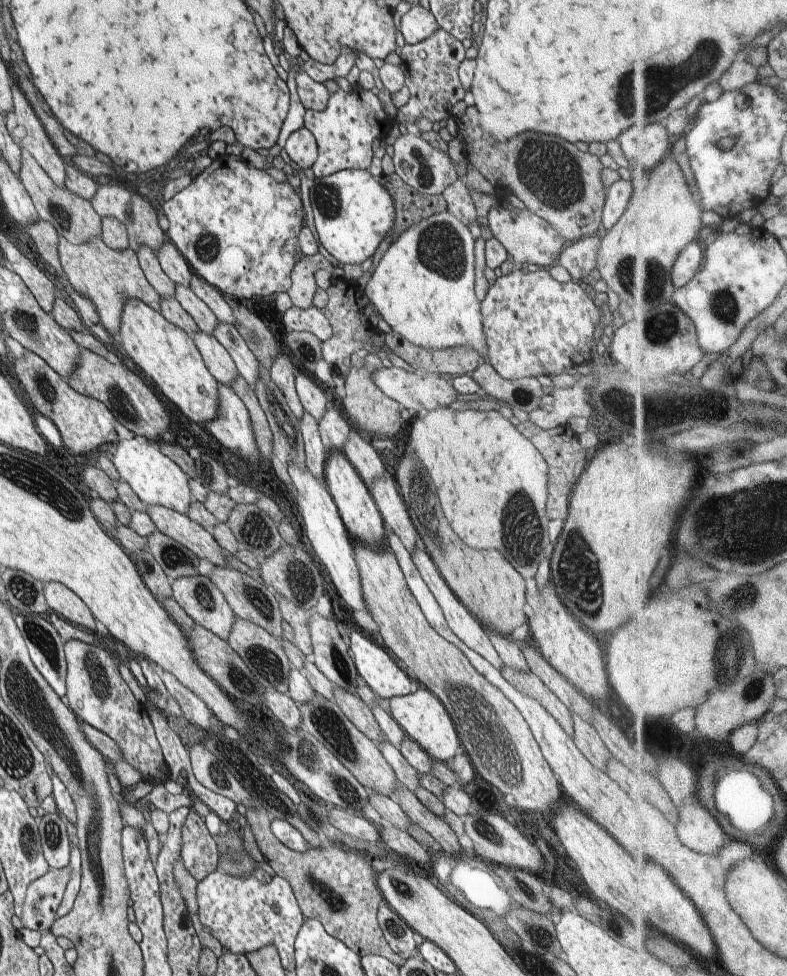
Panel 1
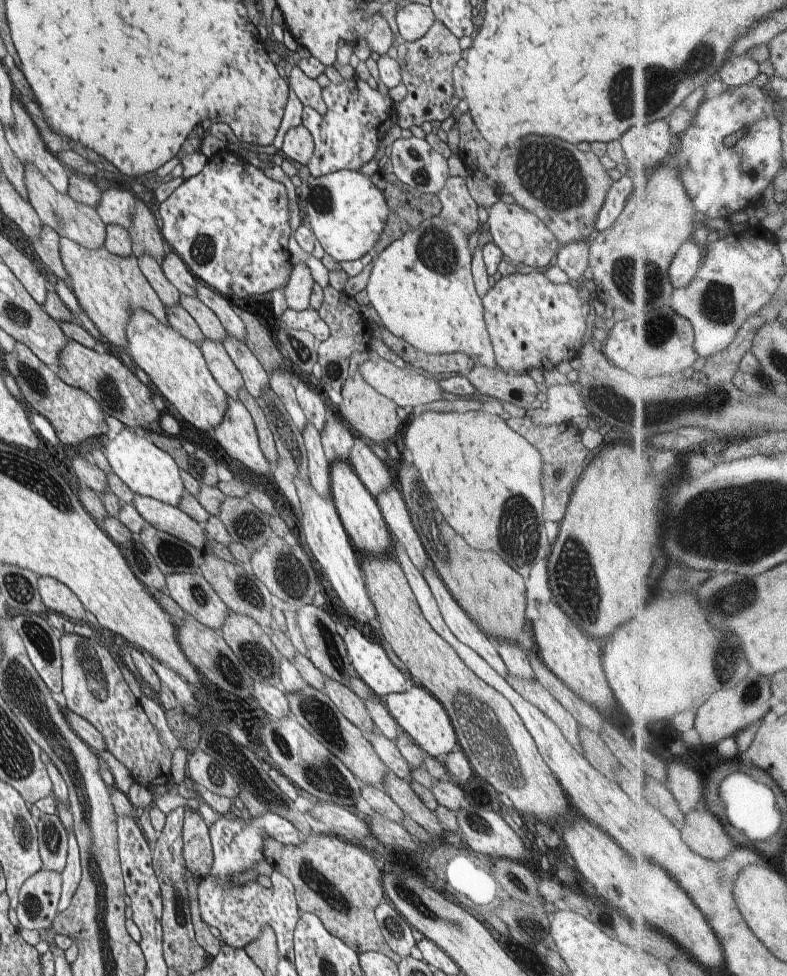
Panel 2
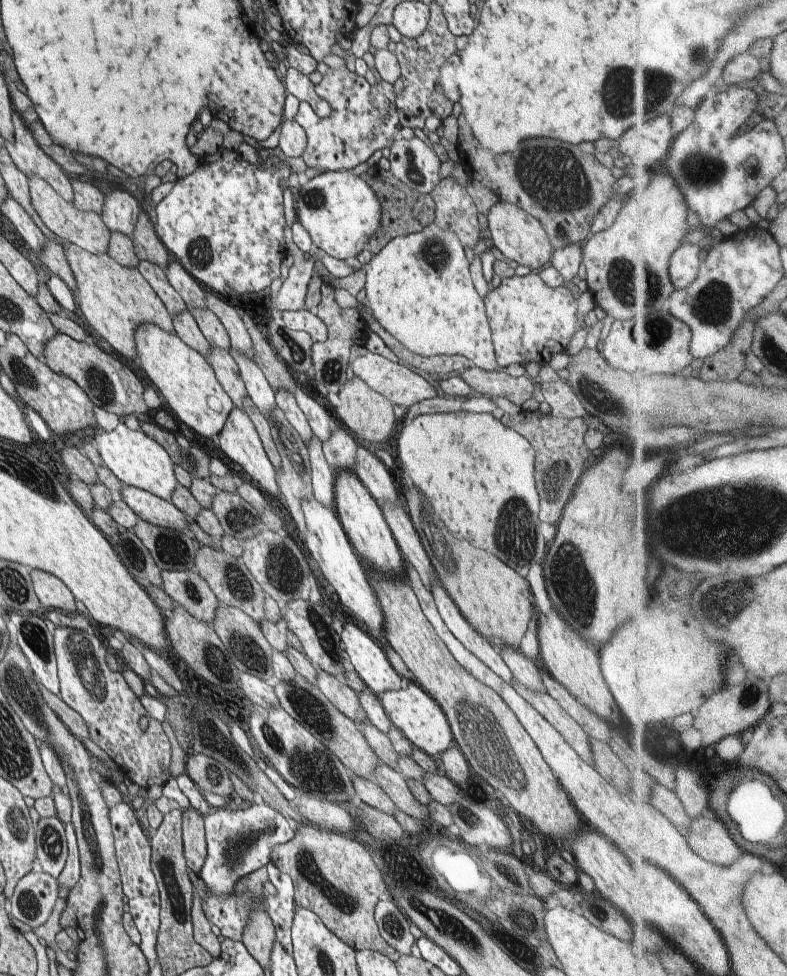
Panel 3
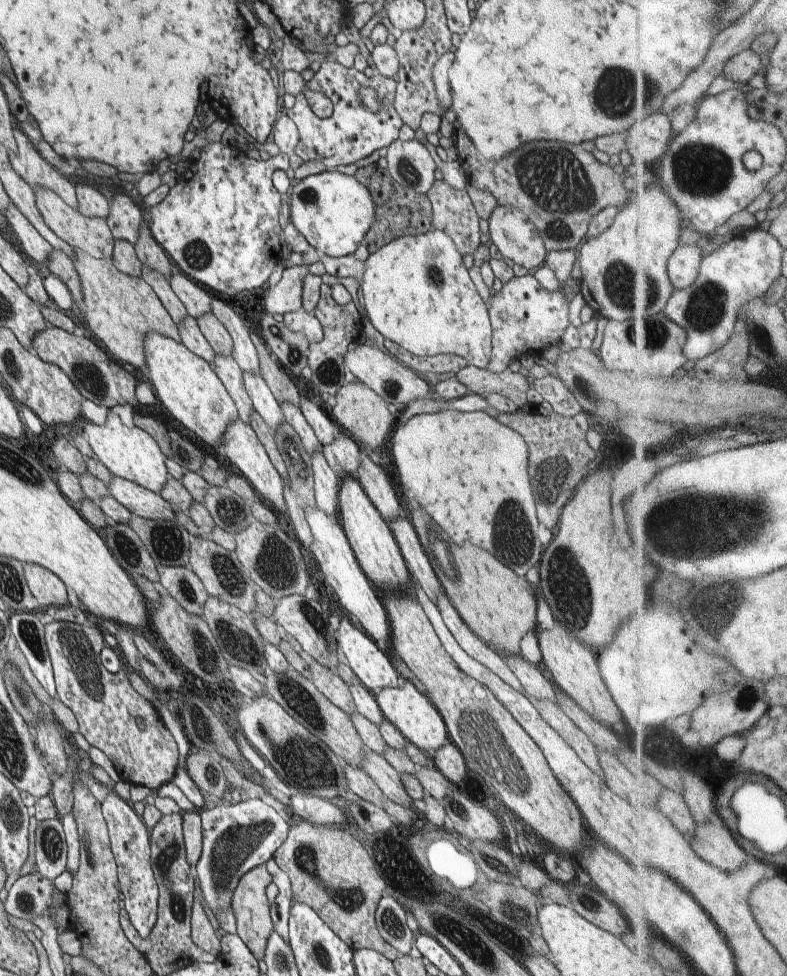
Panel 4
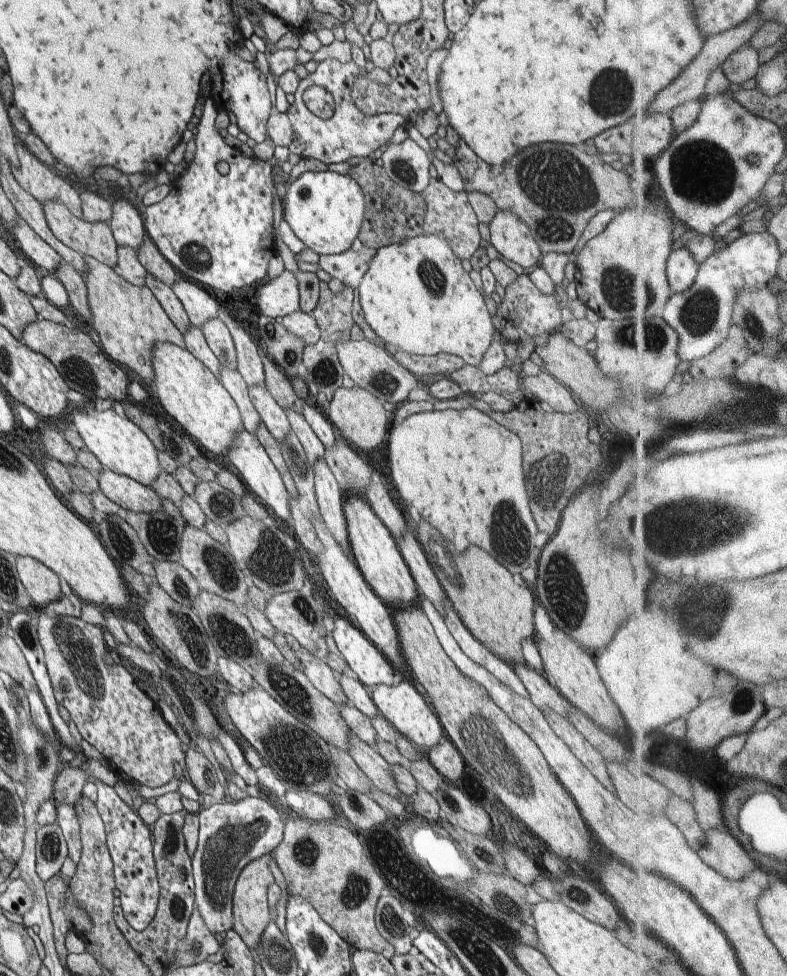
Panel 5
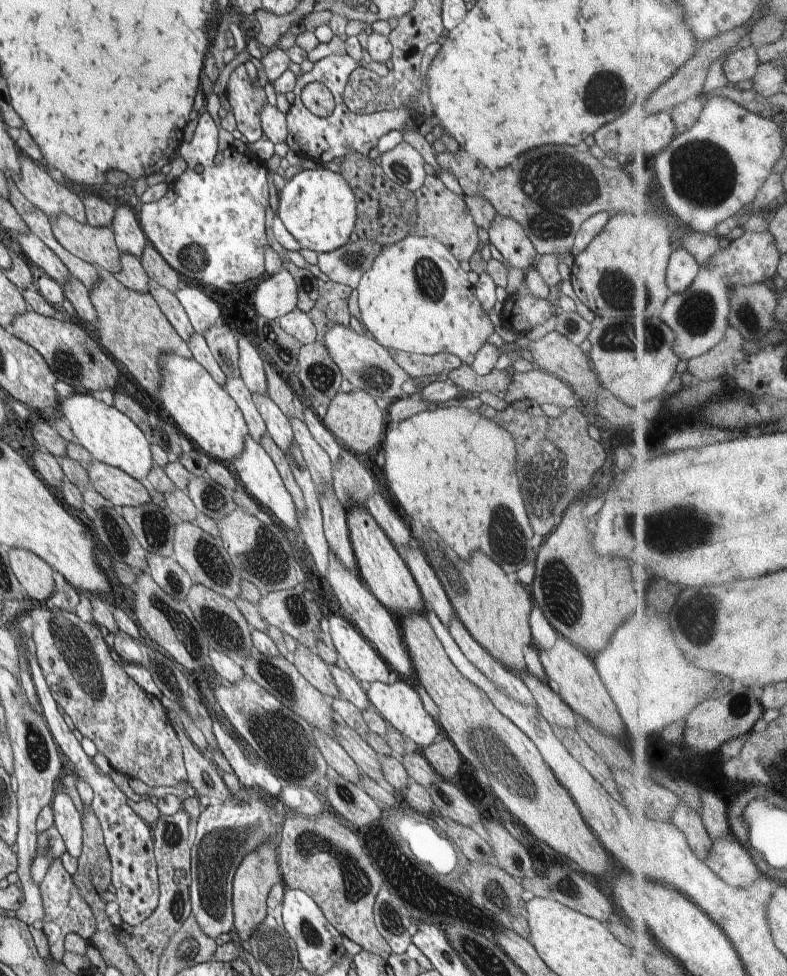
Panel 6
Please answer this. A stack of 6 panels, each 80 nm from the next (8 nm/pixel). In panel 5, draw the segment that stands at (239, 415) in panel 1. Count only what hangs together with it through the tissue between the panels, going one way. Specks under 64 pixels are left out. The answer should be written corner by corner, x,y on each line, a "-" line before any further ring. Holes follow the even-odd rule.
240,429
235,434
233,447
228,450
226,460
238,470
241,481
248,488
248,493
252,494
260,503
267,507
270,512
274,512
280,518
291,520
289,507
289,492
286,490
282,477
258,437
246,429

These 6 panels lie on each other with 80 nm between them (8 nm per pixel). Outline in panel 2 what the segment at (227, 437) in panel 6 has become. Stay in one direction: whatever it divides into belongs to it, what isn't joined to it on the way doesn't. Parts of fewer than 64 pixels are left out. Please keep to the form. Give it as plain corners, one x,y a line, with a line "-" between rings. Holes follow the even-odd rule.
146,310
131,313
125,329
126,351
149,377
156,390
196,429
210,432
223,422
228,396
207,368
198,344
181,336
170,324
161,324

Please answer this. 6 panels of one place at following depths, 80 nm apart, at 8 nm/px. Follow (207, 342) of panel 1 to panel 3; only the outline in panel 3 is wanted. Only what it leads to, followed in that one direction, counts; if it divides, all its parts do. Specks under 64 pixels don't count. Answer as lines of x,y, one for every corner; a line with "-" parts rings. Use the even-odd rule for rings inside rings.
211,346
205,359
213,368
220,386
226,391
235,406
242,409
247,390
239,373
240,367
232,355
227,350

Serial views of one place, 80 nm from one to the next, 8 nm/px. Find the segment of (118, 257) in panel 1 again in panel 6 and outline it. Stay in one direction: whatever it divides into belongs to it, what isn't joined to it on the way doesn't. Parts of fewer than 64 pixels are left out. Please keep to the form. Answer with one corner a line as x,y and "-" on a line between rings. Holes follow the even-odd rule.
98,266
95,268
99,272
99,282
95,286
93,284
89,295
97,314
99,342
116,362
120,362
136,378
150,396
156,397
161,385
159,358
164,353
192,358
188,343
182,340
170,324
149,290
145,293
130,290
108,270

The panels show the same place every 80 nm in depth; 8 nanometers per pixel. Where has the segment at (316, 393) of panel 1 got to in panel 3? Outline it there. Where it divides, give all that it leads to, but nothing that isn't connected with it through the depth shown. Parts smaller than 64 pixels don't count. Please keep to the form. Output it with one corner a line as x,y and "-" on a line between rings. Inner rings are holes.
296,387
294,395
298,406
308,419
308,424
313,434
322,442
328,440
334,430
334,426
339,424
331,414
331,411
324,404
318,404
318,400
314,396
310,396
308,391
302,388

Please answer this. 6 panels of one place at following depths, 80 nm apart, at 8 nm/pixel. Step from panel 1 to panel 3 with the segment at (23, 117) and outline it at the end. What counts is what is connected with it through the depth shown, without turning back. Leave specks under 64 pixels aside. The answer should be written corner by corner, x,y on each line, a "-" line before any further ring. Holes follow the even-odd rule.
13,109
12,120
13,138
5,141
5,145
16,166
28,178
31,174
43,178
65,201
72,203
73,186
64,169
42,151
16,109

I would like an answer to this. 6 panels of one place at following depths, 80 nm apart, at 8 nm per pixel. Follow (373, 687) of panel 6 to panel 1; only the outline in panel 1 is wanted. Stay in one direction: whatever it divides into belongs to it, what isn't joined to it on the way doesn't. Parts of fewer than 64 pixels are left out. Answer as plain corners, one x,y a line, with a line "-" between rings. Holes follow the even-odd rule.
424,688
405,696
394,696
390,698
390,715
396,723
403,729
405,735
412,738
433,760
450,763
462,749
459,734
455,730
451,716
448,715
447,708
436,696

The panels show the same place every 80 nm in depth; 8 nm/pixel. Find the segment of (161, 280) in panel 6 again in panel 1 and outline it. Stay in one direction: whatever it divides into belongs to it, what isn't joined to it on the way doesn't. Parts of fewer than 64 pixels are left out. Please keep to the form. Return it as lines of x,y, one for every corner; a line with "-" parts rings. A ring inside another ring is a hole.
132,194
132,212
125,226
129,248
134,252
138,252
138,248
144,244
157,252
167,239
166,233
159,226
156,210
152,208
149,200
140,194

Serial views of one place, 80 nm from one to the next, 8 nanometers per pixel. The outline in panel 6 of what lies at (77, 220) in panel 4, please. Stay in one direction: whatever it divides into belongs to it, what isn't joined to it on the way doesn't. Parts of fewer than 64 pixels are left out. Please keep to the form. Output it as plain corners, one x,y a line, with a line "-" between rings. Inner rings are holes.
64,213
50,218
50,222
56,240
70,254
112,274
120,270
120,250
111,227
95,227
88,222
82,224

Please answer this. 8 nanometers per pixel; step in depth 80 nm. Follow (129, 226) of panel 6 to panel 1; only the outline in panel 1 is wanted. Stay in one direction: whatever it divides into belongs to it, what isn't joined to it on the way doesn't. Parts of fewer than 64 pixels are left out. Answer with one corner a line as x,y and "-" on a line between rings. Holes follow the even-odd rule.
102,184
90,202
100,218
116,218
122,224
132,212
132,194
118,184

